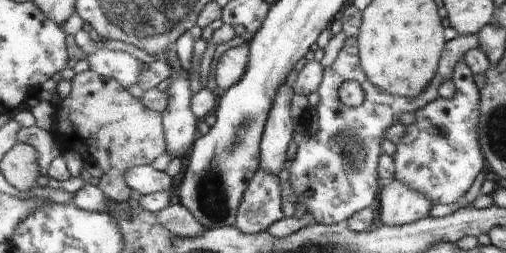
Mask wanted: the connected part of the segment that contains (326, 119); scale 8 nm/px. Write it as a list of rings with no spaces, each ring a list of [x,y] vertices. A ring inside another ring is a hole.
[[[346,36],[346,42],[340,48],[338,58],[330,66],[324,68],[320,86],[316,90],[318,96],[320,96],[318,104],[314,106],[316,114],[318,114],[318,130],[316,130],[316,134],[312,138],[300,138],[296,142],[294,158],[292,158],[292,162],[286,164],[286,172],[288,172],[288,182],[290,182],[290,188],[292,188],[292,194],[296,194],[296,202],[298,204],[306,206],[306,212],[314,218],[316,224],[322,224],[322,226],[346,224],[346,220],[350,216],[354,216],[356,212],[372,206],[372,202],[376,198],[376,192],[380,188],[380,186],[376,186],[376,172],[374,170],[378,170],[376,164],[380,162],[380,144],[382,144],[382,140],[386,140],[386,130],[392,124],[398,124],[402,114],[414,114],[420,108],[424,108],[426,104],[438,100],[438,96],[440,96],[438,94],[438,86],[442,82],[450,80],[450,74],[454,74],[452,66],[456,66],[456,62],[462,60],[462,56],[468,50],[476,48],[476,46],[478,46],[478,36],[458,36],[458,38],[450,40],[446,44],[446,48],[442,50],[436,74],[430,80],[430,84],[416,98],[400,98],[400,96],[394,96],[394,94],[384,92],[378,86],[370,84],[370,80],[368,80],[368,76],[366,76],[366,72],[362,70],[362,64],[360,64],[358,38],[356,36],[350,36],[350,38]],[[346,80],[358,82],[362,92],[364,92],[364,100],[362,100],[362,104],[358,108],[346,108],[338,100],[338,88]],[[342,130],[350,132],[358,140],[358,146],[364,146],[364,154],[372,156],[370,178],[364,178],[364,172],[360,174],[360,170],[358,170],[358,188],[354,192],[350,188],[350,182],[348,182],[346,174],[344,174],[344,166],[342,166],[342,160],[340,160],[340,154],[338,154],[336,146],[330,146],[332,136],[336,136],[336,132],[342,132]]]

